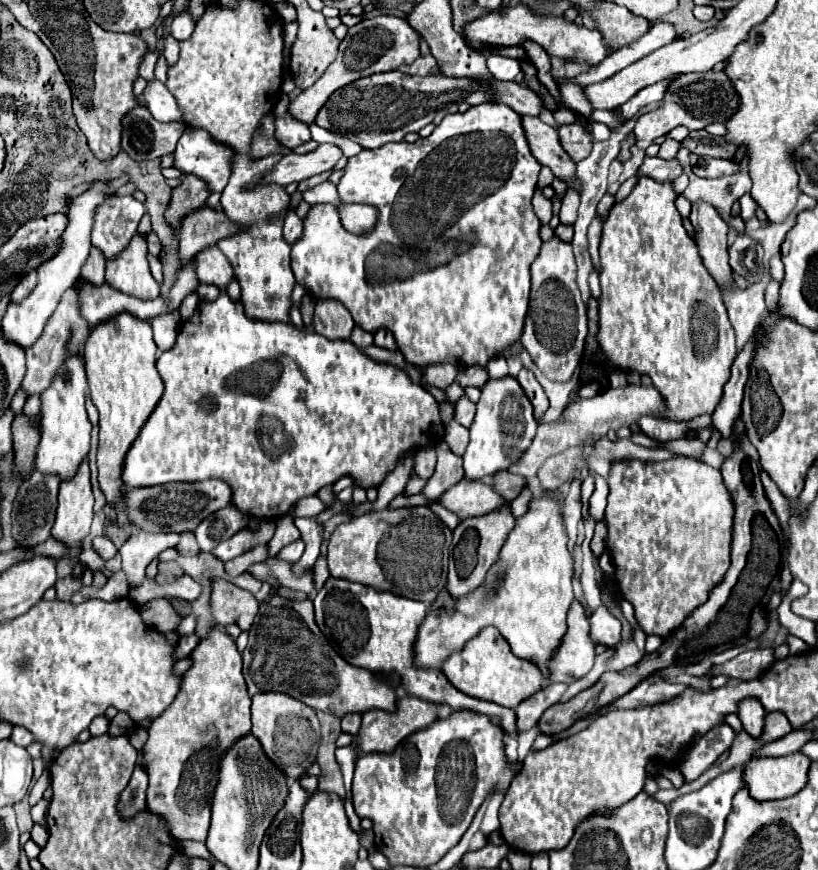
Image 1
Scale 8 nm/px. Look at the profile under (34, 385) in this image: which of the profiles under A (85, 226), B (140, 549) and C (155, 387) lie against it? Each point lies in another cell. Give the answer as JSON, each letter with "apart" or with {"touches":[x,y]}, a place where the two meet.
{"A":{"touches":[46,322]},"B":"apart","C":{"touches":[86,340]}}

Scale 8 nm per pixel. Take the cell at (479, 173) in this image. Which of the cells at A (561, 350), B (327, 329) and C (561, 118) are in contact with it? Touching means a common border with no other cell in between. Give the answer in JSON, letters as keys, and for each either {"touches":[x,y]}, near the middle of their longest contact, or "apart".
{"A":{"touches":[529,291]},"B":{"touches":[343,304]},"C":"apart"}

